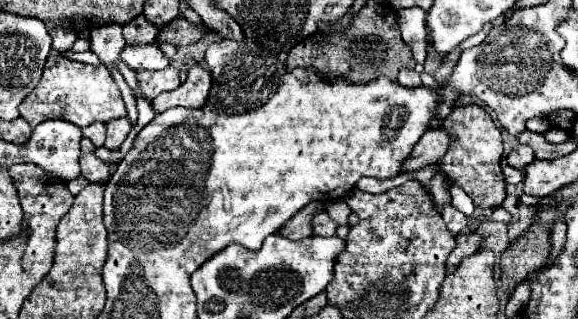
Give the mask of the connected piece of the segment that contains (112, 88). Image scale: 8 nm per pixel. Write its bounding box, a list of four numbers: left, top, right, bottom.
[19,52,127,128]

